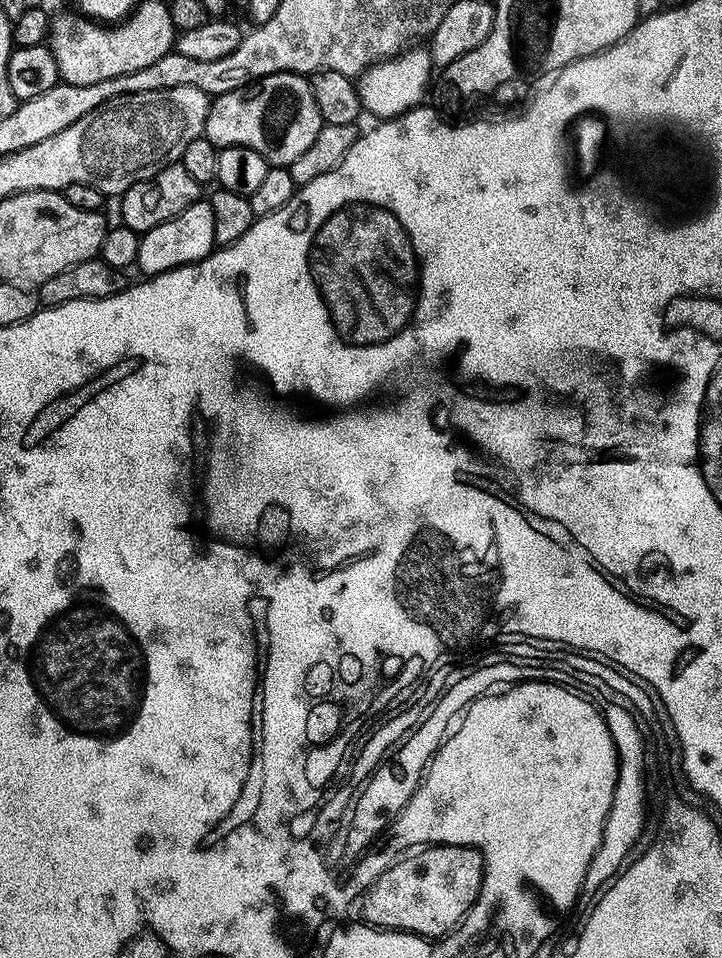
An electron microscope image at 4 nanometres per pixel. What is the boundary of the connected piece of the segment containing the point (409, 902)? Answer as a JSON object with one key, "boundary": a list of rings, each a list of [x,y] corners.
{"boundary":[[[434,844],[404,854],[378,877],[362,896],[364,916],[371,927],[392,934],[411,934],[429,938],[443,938],[459,925],[474,906],[484,881],[484,856],[477,848],[466,844]]]}

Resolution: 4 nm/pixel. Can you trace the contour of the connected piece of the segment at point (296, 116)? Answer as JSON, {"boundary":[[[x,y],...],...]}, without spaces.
{"boundary":[[[276,72],[273,76],[261,76],[235,92],[223,92],[215,97],[208,106],[203,139],[209,140],[218,150],[242,146],[262,154],[269,165],[292,166],[295,160],[303,161],[311,153],[321,127],[318,102],[314,102],[309,77],[298,72]]]}

